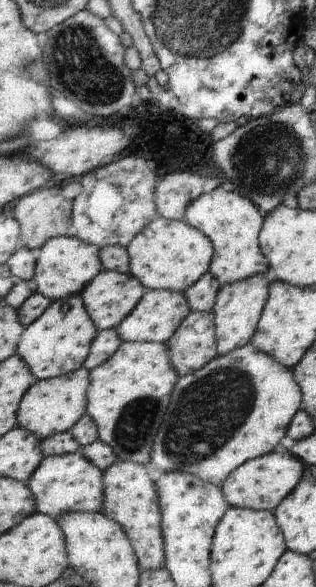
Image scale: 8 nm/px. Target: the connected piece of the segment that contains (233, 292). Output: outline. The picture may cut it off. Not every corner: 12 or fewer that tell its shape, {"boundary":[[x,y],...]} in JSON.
{"boundary":[[272,272],[222,286],[214,312],[219,354],[252,342]]}

